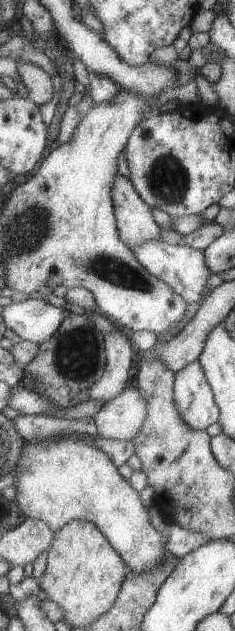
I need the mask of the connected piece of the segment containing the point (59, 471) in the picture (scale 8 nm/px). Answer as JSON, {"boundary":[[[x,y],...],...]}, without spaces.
{"boundary":[[[75,433],[59,434],[35,442],[25,440],[16,469],[17,506],[26,518],[47,522],[54,531],[73,520],[91,521],[99,526],[119,551],[132,572],[149,572],[169,558],[168,538],[151,524],[142,493],[125,480],[115,463],[96,444]]]}

